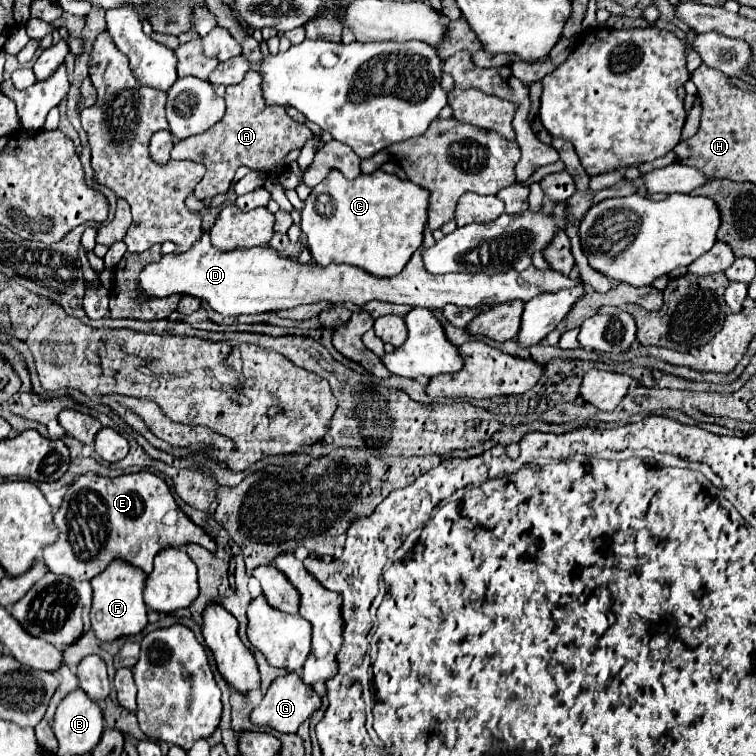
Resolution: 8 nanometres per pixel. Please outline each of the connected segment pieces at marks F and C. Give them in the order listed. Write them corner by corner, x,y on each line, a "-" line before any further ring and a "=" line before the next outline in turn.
117,560
109,564
103,574
91,580
93,586
93,604
91,604
91,630
95,638
101,642
115,642
123,636
135,636
147,626
147,606
143,602
143,588
145,588
145,572
139,568
131,568
=
375,170
373,174
361,174
355,180
347,180
341,172
331,172
327,180
317,184
303,206
301,230
307,236
307,248
313,260
321,266
351,264
367,270
375,276
397,276
409,262
413,252
423,242
423,228
427,224
427,194
411,180
399,180
395,174

